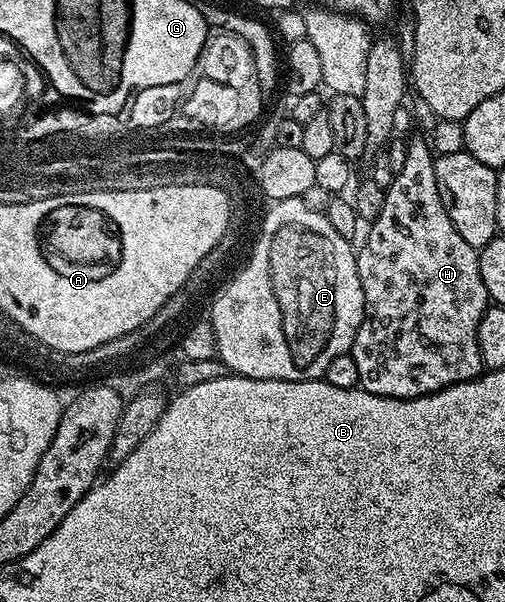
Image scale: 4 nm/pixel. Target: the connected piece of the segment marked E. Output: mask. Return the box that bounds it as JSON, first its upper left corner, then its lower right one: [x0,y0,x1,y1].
[215,206,365,381]

